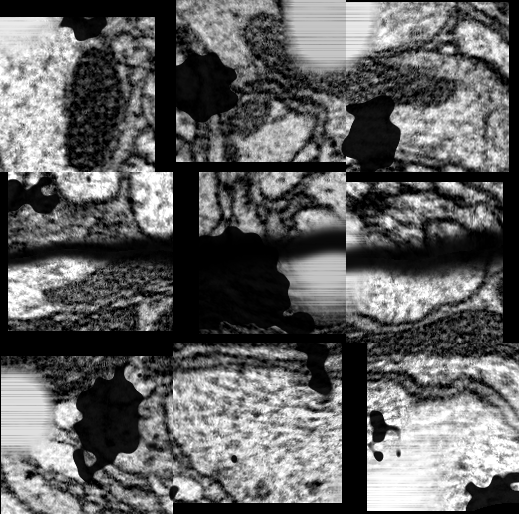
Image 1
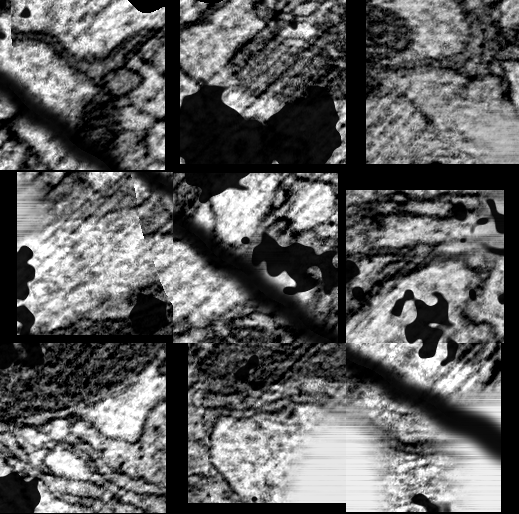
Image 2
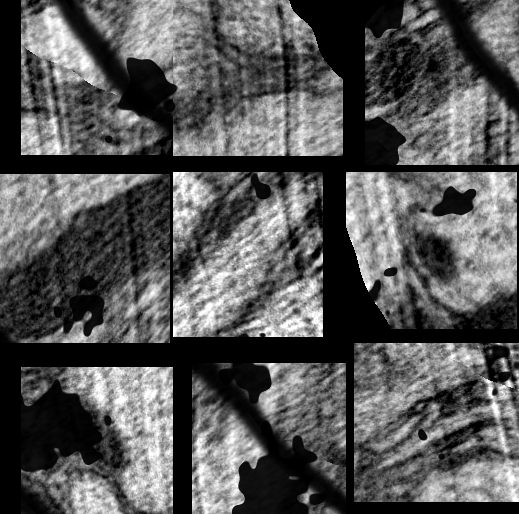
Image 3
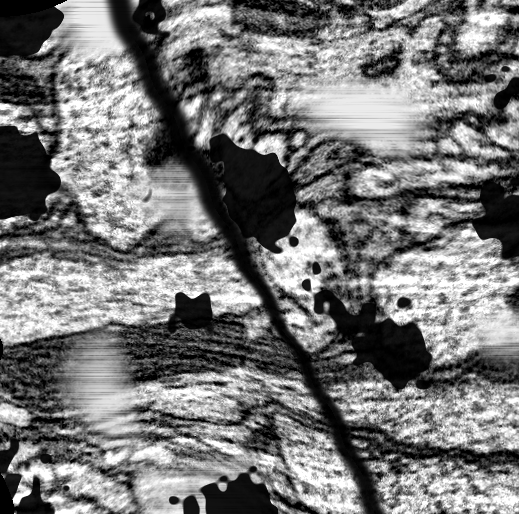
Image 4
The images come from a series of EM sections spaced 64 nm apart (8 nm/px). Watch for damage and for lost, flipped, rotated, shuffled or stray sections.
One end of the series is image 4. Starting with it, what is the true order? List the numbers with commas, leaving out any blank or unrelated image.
4, 3, 2, 1

